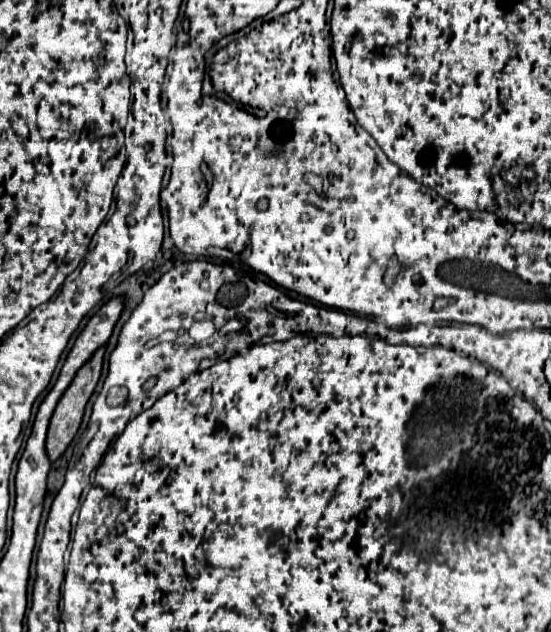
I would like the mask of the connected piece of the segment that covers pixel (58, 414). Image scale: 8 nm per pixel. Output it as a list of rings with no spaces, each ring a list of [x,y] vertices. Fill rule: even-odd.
[[[97,350],[93,354],[93,358],[89,360],[89,364],[85,364],[79,374],[75,376],[75,380],[71,382],[71,386],[65,390],[63,398],[59,400],[51,424],[49,424],[49,432],[47,432],[47,456],[51,462],[55,462],[73,442],[83,414],[85,414],[85,406],[99,382],[101,376],[101,362],[103,362],[103,350]]]

